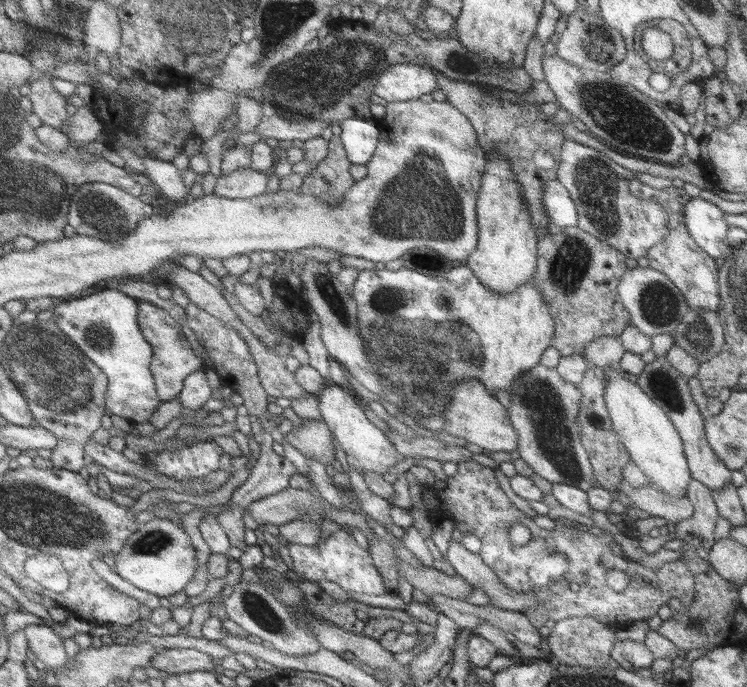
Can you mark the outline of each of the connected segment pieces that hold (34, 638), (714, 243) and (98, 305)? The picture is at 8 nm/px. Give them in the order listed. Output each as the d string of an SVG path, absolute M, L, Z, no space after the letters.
M34 624L27 626L25 632L33 654L47 667L59 670L72 661L64 646L65 639L54 628Z
M691 197L685 204L684 223L686 223L686 229L688 229L694 242L706 252L706 254L709 254L717 261L730 250L731 246L728 245L727 241L729 226L728 223L724 221L724 212L716 206L716 204L701 199L700 197Z
M119 289L72 298L54 310L54 321L109 376L106 415L122 416L133 423L149 422L165 403L159 395L152 364L155 348L139 321L139 299Z

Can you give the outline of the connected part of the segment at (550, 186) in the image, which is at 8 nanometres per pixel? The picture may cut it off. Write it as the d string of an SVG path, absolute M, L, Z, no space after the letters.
M558 181L544 183L542 206L552 224L560 228L578 226L576 204L562 183Z

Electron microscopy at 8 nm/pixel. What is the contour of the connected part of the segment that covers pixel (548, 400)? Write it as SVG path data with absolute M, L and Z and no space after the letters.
M538 364L514 379L509 393L512 403L507 412L516 432L518 456L534 473L553 485L568 484L586 493L597 486L576 422L581 400L578 387L564 380L555 368Z

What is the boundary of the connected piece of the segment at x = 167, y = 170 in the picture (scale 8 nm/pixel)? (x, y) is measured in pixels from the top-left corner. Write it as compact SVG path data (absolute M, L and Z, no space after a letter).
M146 156L146 175L150 178L151 187L164 193L173 201L187 201L190 199L190 188L184 182L184 170L180 170L172 162Z

